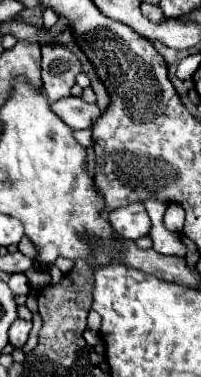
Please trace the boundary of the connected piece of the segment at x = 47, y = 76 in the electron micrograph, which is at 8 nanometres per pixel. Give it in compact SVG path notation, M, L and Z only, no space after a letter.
M43 46L41 56L41 80L47 98L57 102L71 96L75 76L83 72L79 58L65 46Z

